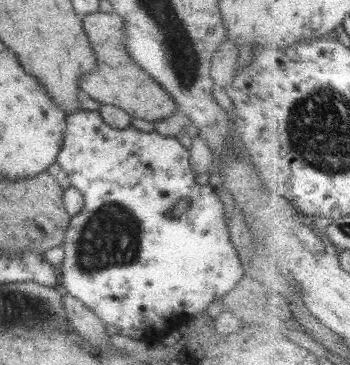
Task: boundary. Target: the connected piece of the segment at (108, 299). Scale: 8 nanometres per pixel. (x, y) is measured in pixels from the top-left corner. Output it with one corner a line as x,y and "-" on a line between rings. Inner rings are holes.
79,109
75,113
67,114
65,121
66,129
56,162
70,180
70,186
77,189
77,192
81,192
84,204
79,213
70,216
70,222
63,233
64,238
60,245
64,257
59,264
61,266
61,285
67,294
81,301
109,330
119,333
121,336
126,335
131,339
137,339
137,341
146,343
148,348
154,349
164,334
181,327
188,317
198,315
203,309
206,309
209,303
219,299
223,293
233,290
243,279
242,275
245,272
243,262
239,260
233,245
231,245
229,230
223,219
223,204
217,196
218,189
208,185
196,185
196,175
193,174
189,165
189,151
173,137
164,137
156,132
144,133
132,126
124,129
113,129
101,120
97,110
-
180,199
188,199
190,205
187,206
184,214
175,217
170,209

